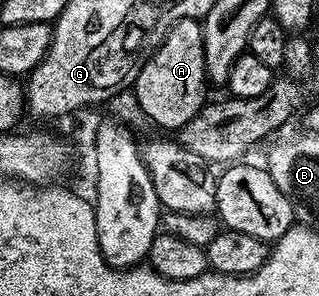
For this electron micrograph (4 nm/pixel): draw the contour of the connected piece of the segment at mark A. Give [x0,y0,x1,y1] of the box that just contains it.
[133,17,209,131]

